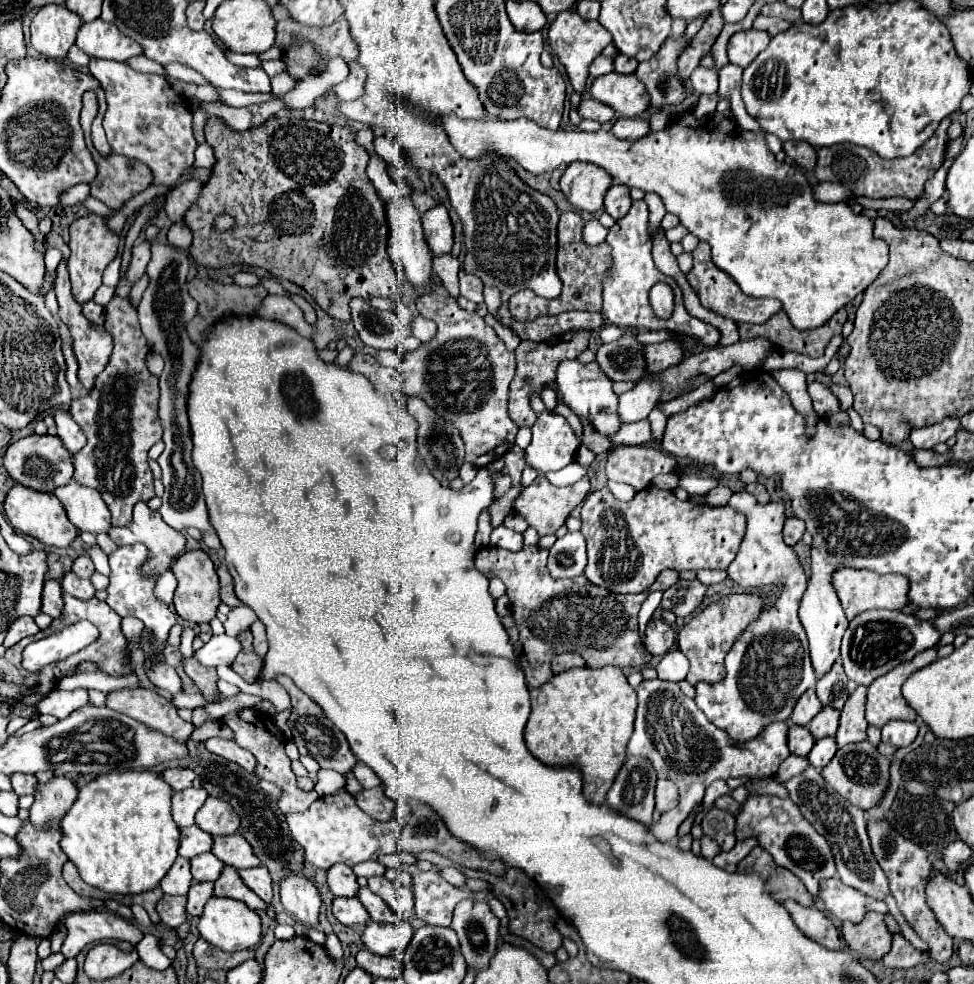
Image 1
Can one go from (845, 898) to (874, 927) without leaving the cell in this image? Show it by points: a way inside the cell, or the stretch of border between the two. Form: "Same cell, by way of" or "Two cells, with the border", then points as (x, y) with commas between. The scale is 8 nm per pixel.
Two cells, with the border (840, 923), (844, 923), (845, 921), (850, 921), (854, 924), (860, 923), (864, 919), (864, 916), (867, 914), (867, 911)

